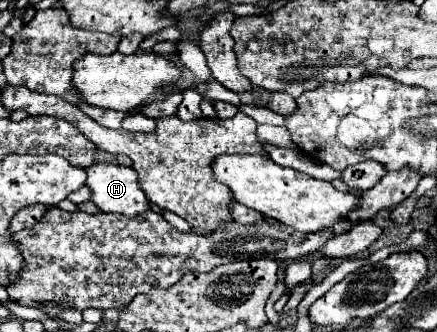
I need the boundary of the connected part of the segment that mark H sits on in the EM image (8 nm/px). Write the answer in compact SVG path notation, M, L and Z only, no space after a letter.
M98 162L86 168L86 172L86 184L92 190L92 202L102 212L114 212L126 218L136 218L150 210L150 200L142 192L134 168Z

